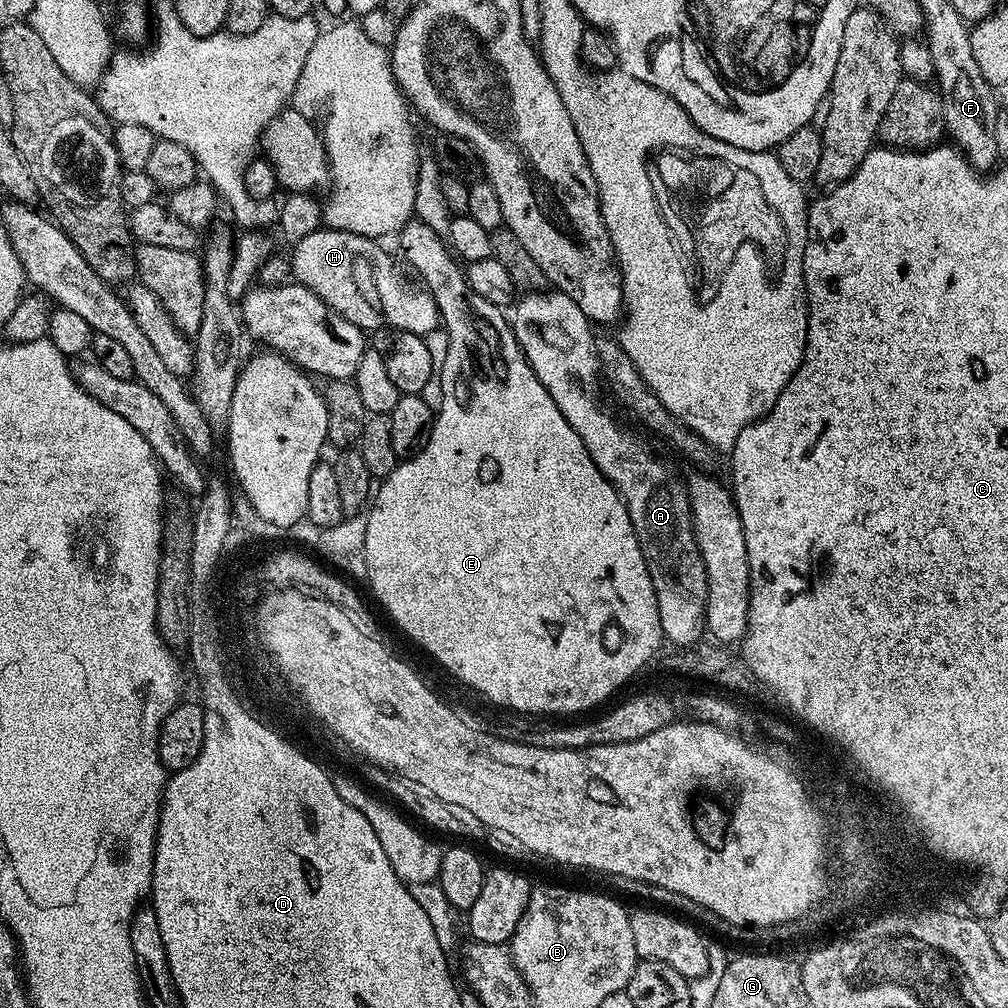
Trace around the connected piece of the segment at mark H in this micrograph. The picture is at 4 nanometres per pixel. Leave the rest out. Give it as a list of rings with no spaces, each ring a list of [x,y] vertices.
[[[321,226],[291,249],[291,275],[295,283],[318,294],[326,306],[354,322],[354,326],[365,330],[397,328],[427,337],[428,332],[442,324],[431,292],[415,288],[396,265],[395,258],[380,244],[383,243],[371,236]]]

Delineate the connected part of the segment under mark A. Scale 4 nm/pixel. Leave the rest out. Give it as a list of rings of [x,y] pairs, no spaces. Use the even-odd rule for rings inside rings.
[[[541,290],[521,295],[515,301],[516,317],[511,317],[512,332],[516,336],[518,346],[523,350],[528,365],[534,370],[538,382],[554,398],[554,406],[562,410],[562,418],[574,426],[574,434],[582,438],[590,458],[594,458],[594,466],[602,470],[602,474],[618,490],[624,499],[626,510],[630,514],[630,522],[634,526],[634,534],[640,543],[642,554],[646,558],[646,566],[650,570],[650,582],[654,582],[654,594],[658,598],[658,618],[664,631],[663,639],[668,640],[677,649],[683,650],[699,641],[706,632],[706,600],[708,598],[708,582],[706,566],[702,562],[702,554],[698,548],[692,511],[688,497],[688,485],[685,477],[676,476],[676,472],[659,456],[636,432],[631,432],[624,424],[619,424],[604,409],[602,392],[602,373],[600,360],[596,356],[597,337],[592,336],[594,325],[582,314],[578,302],[564,292]]]

